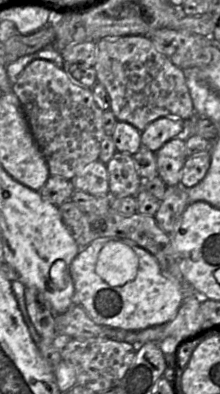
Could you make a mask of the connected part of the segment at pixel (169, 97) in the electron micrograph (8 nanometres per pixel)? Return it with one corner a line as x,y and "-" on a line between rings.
147,35
109,36
100,39
96,42
94,69
97,82
104,86
110,97
109,109
116,119
132,124
140,132
161,117
187,120
196,114
187,86
186,71
158,51

